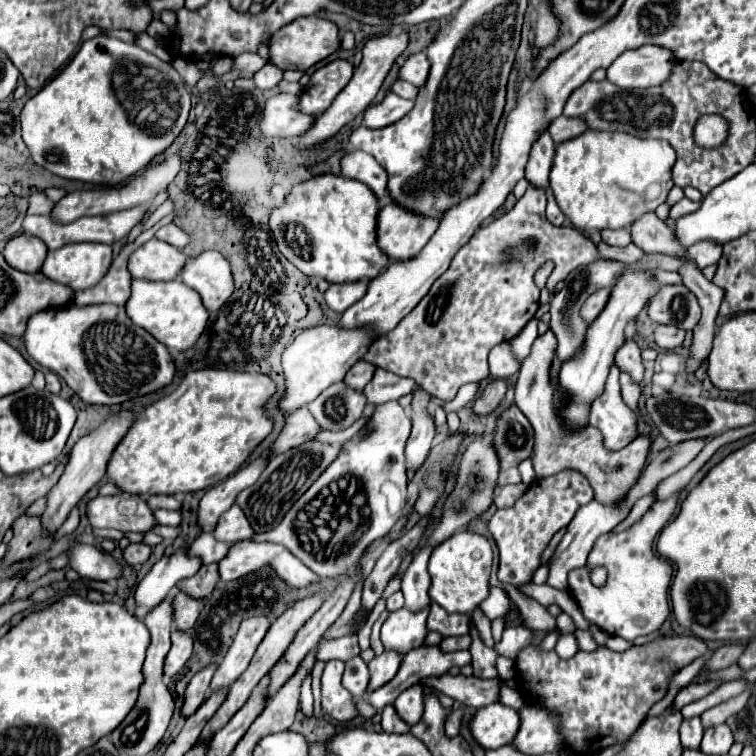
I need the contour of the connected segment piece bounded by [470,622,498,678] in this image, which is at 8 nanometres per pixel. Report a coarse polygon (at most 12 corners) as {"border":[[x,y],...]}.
{"border":[[470,622],[474,676],[498,678],[496,652]]}

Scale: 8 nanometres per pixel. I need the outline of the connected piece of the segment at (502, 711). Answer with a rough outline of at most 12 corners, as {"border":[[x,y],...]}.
{"border":[[492,704],[476,712],[470,728],[482,748],[512,744],[518,710]]}

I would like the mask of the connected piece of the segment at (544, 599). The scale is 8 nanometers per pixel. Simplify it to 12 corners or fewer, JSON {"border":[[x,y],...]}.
{"border":[[532,582],[518,589],[545,607],[557,604],[576,628],[588,630],[600,648],[608,634],[584,618],[567,591]]}

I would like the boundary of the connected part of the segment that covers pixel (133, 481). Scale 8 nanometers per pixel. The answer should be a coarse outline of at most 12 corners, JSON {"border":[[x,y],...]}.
{"border":[[188,372],[106,474],[138,496],[210,488],[270,434],[274,382]]}

